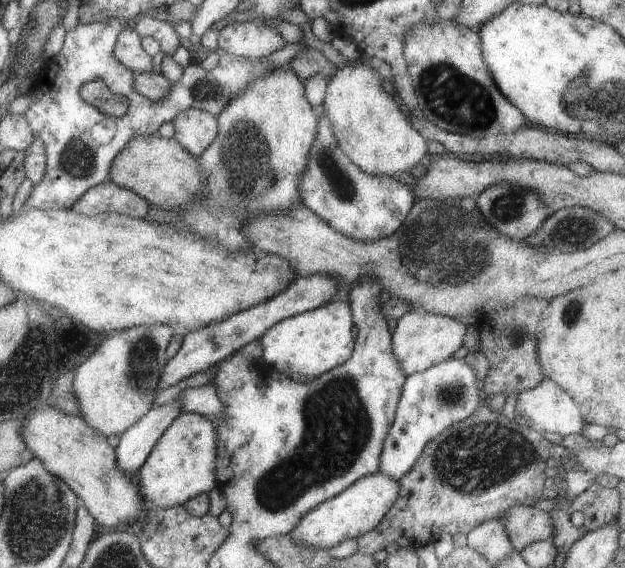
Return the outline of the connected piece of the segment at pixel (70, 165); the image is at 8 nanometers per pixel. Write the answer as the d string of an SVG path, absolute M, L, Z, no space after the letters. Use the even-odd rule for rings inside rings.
M108 17L103 20L92 20L90 23L78 23L65 32L60 50L55 56L46 60L46 64L36 71L31 88L31 105L23 114L31 126L34 138L38 137L45 150L45 171L40 182L32 185L32 190L21 207L26 209L70 209L71 206L88 190L97 184L107 182L112 159L127 146L135 135L154 135L164 122L170 122L176 114L186 109L200 109L215 117L223 106L236 93L239 93L251 80L269 73L273 68L268 62L260 62L226 54L220 57L218 64L210 71L203 70L198 62L190 62L182 69L182 74L176 82L172 82L168 92L159 100L152 102L149 98L138 94L133 89L133 74L122 66L114 56L113 48L121 30L126 28L126 20L120 17ZM100 79L110 91L110 94L127 98L128 106L121 117L102 114L96 107L84 102L79 95L79 88L88 81Z

